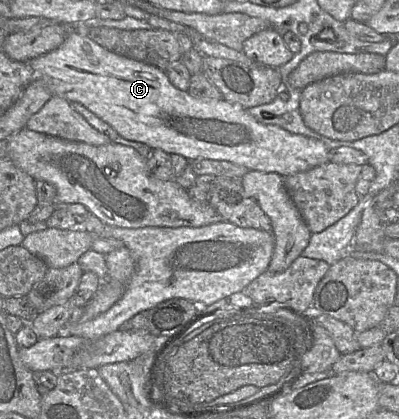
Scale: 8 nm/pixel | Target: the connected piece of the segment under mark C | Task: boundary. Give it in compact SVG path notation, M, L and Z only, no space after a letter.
M73 30L55 49L28 61L51 95L84 105L122 137L193 159L224 160L282 177L329 162L323 142L262 124L238 104L200 99L176 88L156 66L107 50Z

